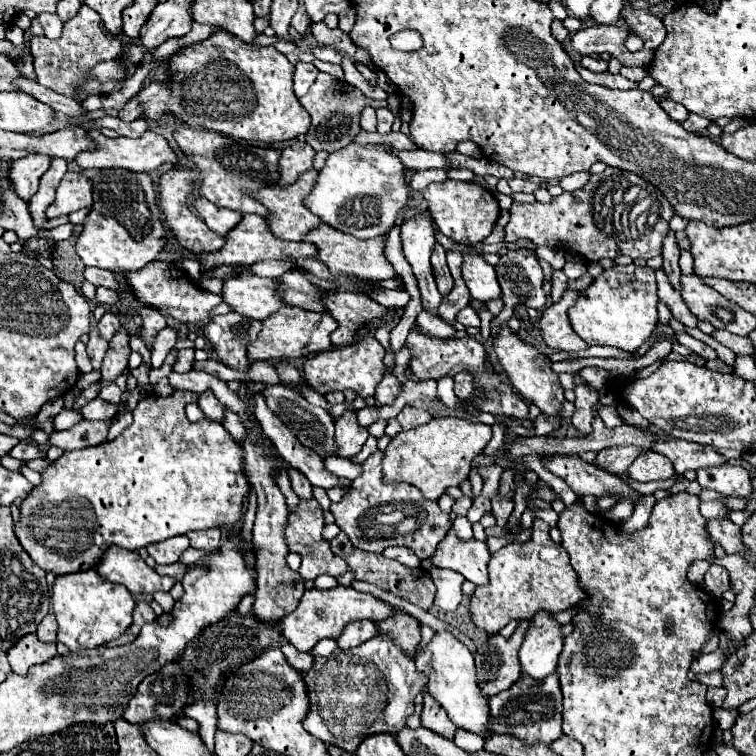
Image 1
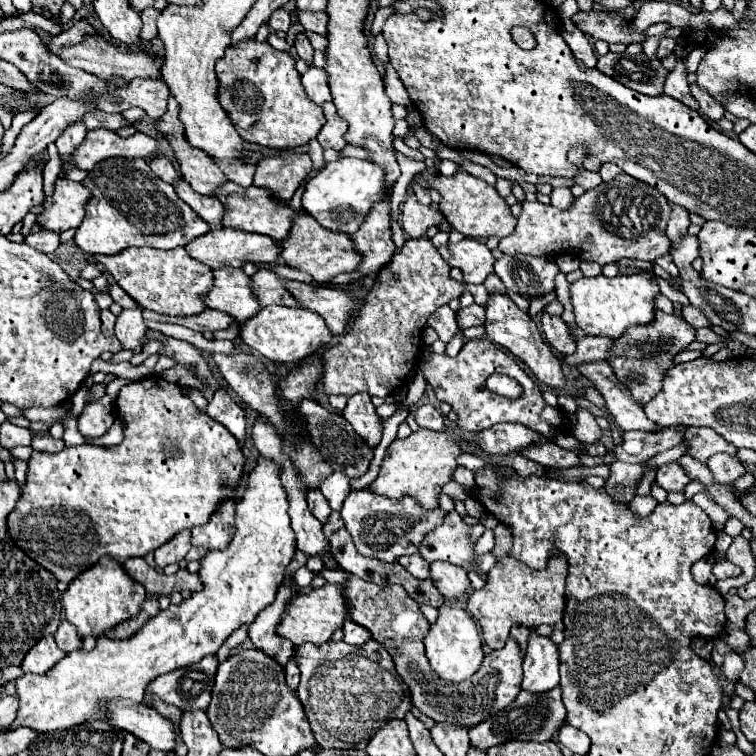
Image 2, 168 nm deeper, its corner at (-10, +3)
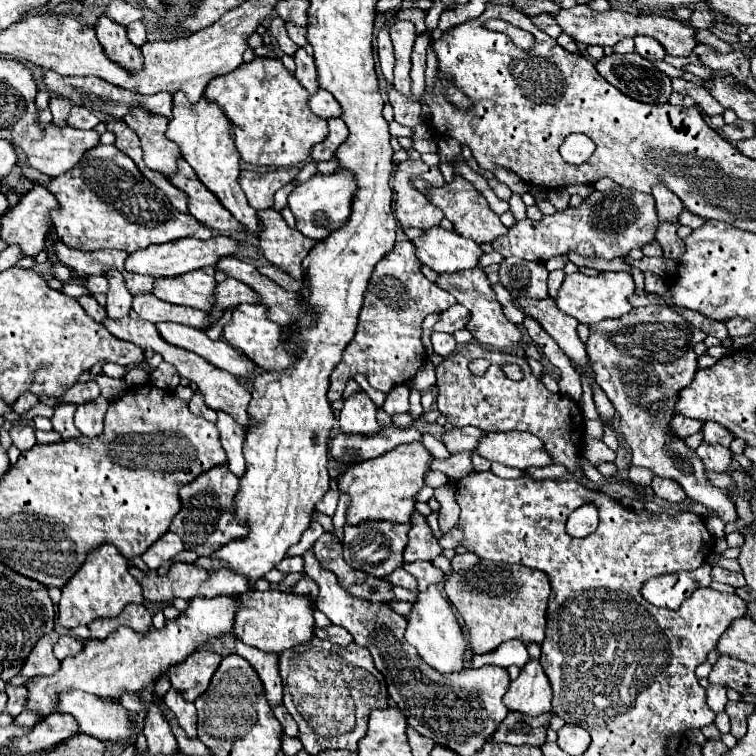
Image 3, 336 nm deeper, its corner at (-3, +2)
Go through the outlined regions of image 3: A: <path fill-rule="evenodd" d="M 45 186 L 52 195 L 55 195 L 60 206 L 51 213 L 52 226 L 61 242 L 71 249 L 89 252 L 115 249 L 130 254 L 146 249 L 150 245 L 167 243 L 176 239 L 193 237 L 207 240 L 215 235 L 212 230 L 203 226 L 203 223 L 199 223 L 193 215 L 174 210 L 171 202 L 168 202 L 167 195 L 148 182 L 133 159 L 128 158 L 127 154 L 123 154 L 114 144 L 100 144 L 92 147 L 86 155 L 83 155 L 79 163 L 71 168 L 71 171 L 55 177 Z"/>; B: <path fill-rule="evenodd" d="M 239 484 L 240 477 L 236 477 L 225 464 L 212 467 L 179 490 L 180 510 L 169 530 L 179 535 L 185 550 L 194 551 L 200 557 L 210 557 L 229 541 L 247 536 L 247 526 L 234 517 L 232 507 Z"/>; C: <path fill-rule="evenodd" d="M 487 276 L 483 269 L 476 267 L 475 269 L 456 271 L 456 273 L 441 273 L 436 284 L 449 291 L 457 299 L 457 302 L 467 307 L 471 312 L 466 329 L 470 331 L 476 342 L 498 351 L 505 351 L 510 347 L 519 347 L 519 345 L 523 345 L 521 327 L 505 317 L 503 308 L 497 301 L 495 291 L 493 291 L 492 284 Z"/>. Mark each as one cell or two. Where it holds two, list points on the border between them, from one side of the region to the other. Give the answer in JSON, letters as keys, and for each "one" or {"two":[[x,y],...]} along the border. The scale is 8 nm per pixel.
{"A":"one","B":"one","C":"one"}

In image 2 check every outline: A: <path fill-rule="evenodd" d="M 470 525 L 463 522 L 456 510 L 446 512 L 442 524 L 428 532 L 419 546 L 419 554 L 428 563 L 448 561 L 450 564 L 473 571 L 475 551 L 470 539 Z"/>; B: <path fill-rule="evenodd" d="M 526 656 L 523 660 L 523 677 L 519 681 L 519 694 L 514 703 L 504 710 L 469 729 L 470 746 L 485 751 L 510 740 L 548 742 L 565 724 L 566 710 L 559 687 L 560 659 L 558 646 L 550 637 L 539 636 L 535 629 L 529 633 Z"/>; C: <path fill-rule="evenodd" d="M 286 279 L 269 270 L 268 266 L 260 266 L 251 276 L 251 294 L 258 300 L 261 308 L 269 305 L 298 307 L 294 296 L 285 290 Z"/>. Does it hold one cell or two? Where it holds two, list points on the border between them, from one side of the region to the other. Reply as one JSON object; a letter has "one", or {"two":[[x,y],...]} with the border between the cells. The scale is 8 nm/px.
{"A":"one","B":{"two":[[558,687],[555,686],[542,693],[528,692],[526,690],[519,691]]},"C":"one"}

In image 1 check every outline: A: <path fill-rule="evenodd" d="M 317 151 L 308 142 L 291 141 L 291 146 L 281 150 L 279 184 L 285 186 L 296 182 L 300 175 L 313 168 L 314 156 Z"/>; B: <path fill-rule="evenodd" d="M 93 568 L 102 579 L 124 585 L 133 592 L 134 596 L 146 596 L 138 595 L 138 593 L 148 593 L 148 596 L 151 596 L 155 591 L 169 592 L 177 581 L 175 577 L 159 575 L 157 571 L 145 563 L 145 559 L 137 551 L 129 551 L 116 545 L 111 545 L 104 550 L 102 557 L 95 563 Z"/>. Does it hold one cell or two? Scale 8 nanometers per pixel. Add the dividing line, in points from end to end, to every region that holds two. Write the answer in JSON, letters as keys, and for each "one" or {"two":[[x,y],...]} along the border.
{"A":"one","B":"one"}

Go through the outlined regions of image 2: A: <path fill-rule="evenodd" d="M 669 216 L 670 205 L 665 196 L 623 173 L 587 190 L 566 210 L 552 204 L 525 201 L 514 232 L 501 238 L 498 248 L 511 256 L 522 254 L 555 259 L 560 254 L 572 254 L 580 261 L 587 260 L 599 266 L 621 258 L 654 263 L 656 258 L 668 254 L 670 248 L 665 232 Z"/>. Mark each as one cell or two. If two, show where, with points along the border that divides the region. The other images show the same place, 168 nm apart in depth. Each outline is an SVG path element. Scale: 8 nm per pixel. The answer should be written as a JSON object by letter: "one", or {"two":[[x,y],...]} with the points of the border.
{"A":"one"}

